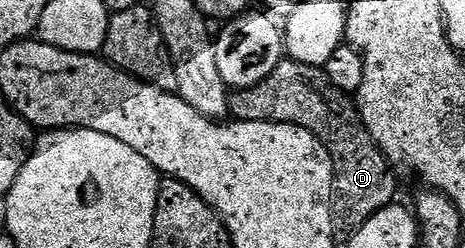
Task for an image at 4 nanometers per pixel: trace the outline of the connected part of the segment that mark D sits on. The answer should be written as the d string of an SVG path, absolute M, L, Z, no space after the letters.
M283 57L255 87L239 90L231 98L230 109L238 121L264 121L265 123L295 123L314 132L336 160L336 223L339 228L357 229L380 209L391 206L394 199L394 175L391 164L373 139L366 134L357 118L346 120L350 111L342 107L338 115L322 100L314 87L326 87L328 80L323 68L309 67L296 60Z

